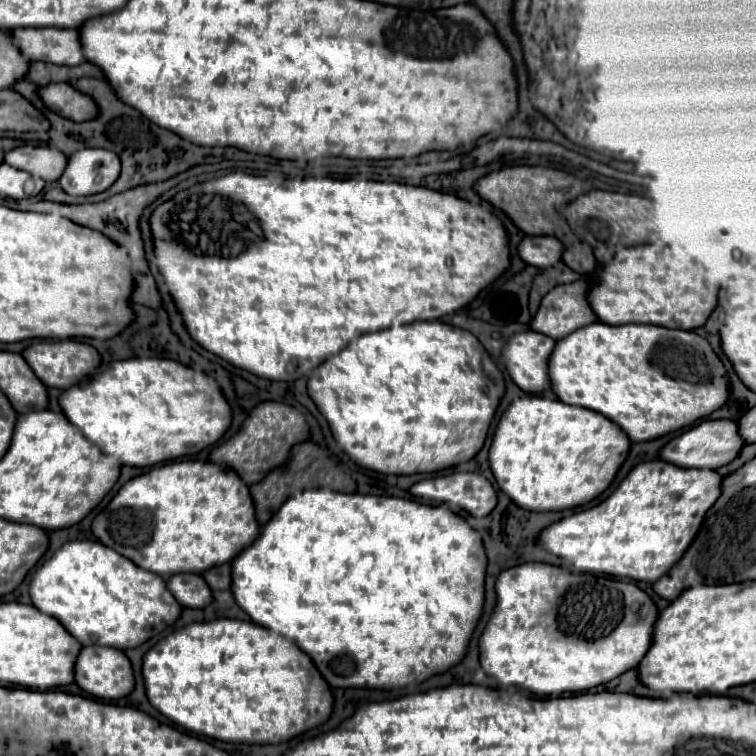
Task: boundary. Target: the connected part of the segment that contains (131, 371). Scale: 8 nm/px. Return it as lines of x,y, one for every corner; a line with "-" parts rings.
163,357
114,361
86,383
66,389
60,405
88,439
130,467
196,455
220,441
232,423
230,403
212,377

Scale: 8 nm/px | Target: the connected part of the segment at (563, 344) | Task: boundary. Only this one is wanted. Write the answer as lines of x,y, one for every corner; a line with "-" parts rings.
592,323
574,331
566,339
560,339
550,357
552,391
558,395
558,399
568,405
578,405
602,413
610,421
618,423
634,443
680,431
724,407
730,397
730,373
730,361
712,349
706,337
700,337
694,331
636,323
618,327

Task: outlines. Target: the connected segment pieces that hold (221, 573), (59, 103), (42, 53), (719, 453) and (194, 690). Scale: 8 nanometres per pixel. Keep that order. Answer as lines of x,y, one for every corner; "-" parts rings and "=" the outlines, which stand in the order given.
218,565
210,571
206,571
202,577
210,583
210,587
214,587
214,591
224,591
224,589
230,589
232,569
230,569
230,565
=
54,83
42,87
40,97
46,103
46,107
72,121
90,121
96,119
100,113
96,101
90,95
76,91
68,83
=
16,29
16,45
32,61
46,61
56,65
80,65
86,61
78,29
=
704,419
698,425
694,425
692,429
684,431
682,435
678,435
676,439
672,439
662,451
660,457
668,463
674,463
678,467
696,467
696,469
718,469
728,465
730,461
734,461
742,447
744,447
744,439
740,437
738,431
738,423
730,421
730,419
=
216,619
210,623
188,625
156,643
144,655
142,675
146,695
162,715
192,733
228,743
276,745
290,741
310,727
314,729
328,721
334,707
332,689
314,667
312,659
288,637
252,621

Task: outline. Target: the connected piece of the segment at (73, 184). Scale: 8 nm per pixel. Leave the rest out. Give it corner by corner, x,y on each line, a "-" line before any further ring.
82,149
68,157
68,167
58,179
58,185
68,195
94,195
106,191
120,175
120,159
114,151
108,149

